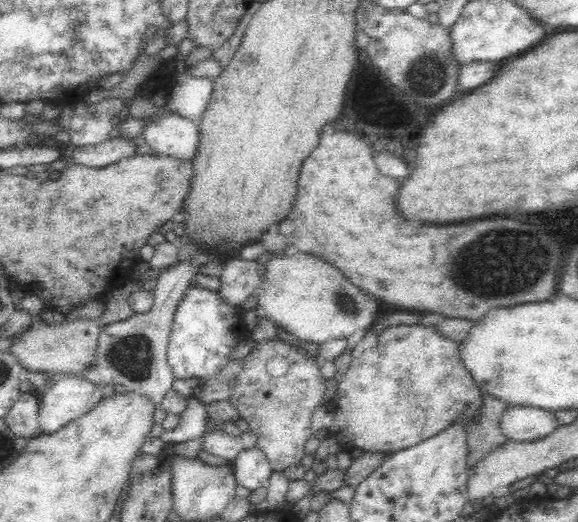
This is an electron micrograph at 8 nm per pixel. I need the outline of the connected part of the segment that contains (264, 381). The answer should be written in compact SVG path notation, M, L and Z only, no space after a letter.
M283 340L260 342L250 350L242 371L237 375L237 386L231 390L231 404L235 404L240 418L248 422L249 430L257 435L256 447L265 453L274 471L283 471L309 461L304 448L313 433L311 419L316 408L324 403L325 383L319 374L318 362L315 356Z

